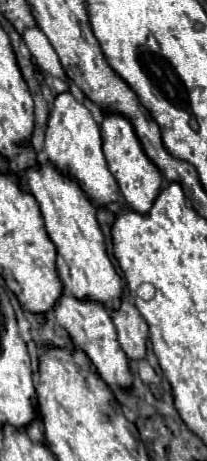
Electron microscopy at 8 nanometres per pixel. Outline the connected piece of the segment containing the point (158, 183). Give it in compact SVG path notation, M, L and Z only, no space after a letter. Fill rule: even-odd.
M119 113L105 115L105 121L101 125L101 137L103 137L103 153L107 159L109 171L117 179L125 203L137 213L143 213L143 215L149 213L149 209L153 207L153 203L155 203L155 199L163 187L163 175L149 161L149 157L143 153L141 143L133 131L133 125L129 123L129 119L125 119Z

